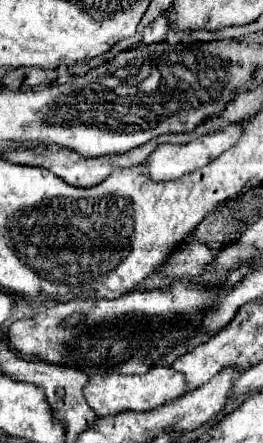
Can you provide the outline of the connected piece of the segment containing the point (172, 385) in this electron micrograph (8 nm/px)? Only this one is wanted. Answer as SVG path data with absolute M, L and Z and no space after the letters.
M168 365L152 367L144 375L94 375L90 377L88 387L84 389L88 405L100 415L118 415L122 411L150 411L168 403L170 399L178 399L184 395L184 375L178 375Z

